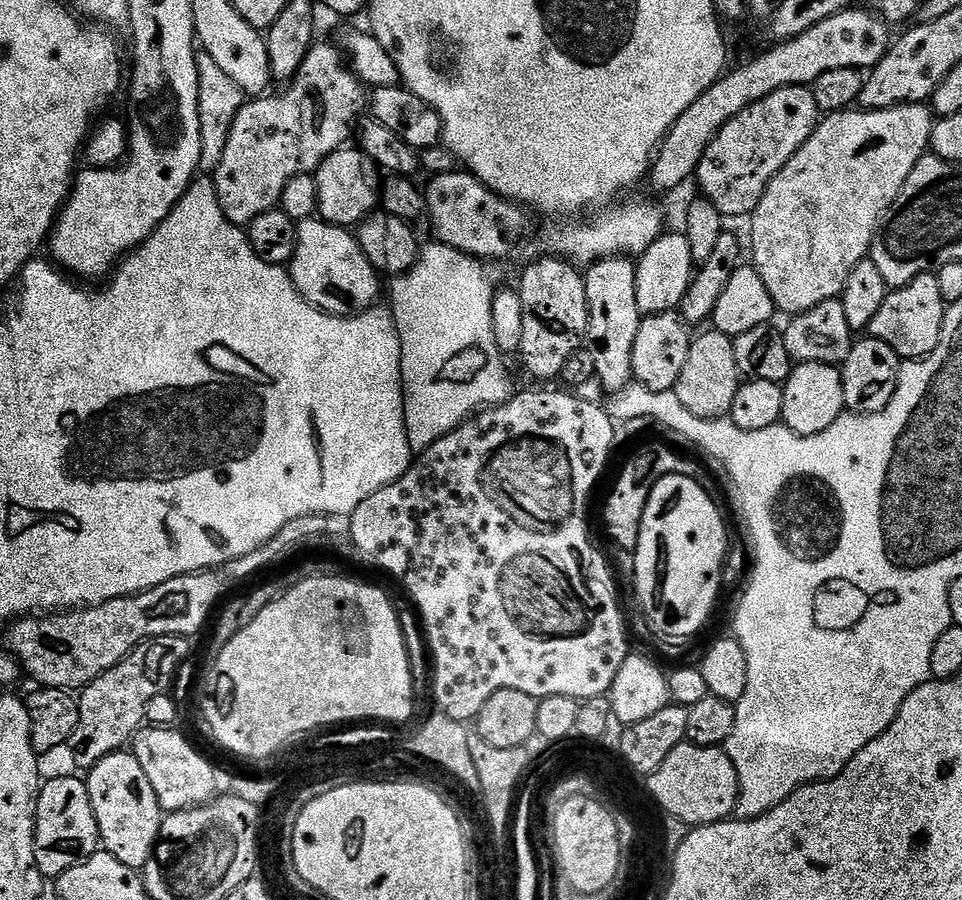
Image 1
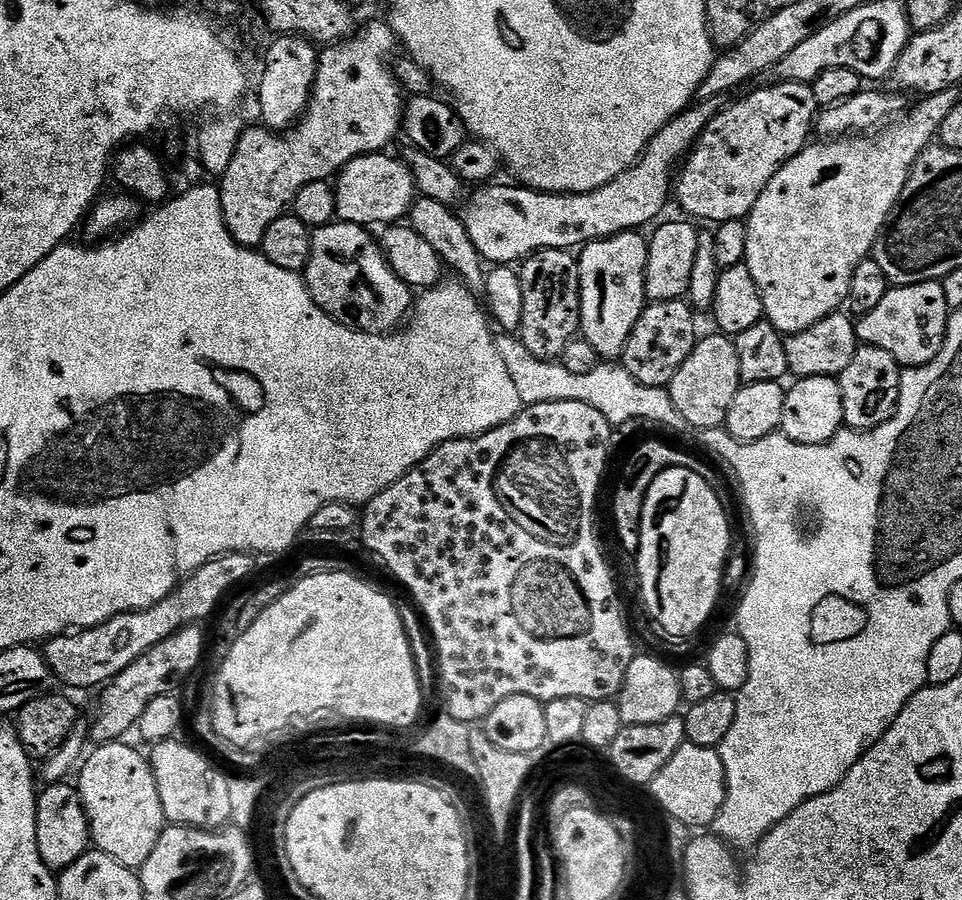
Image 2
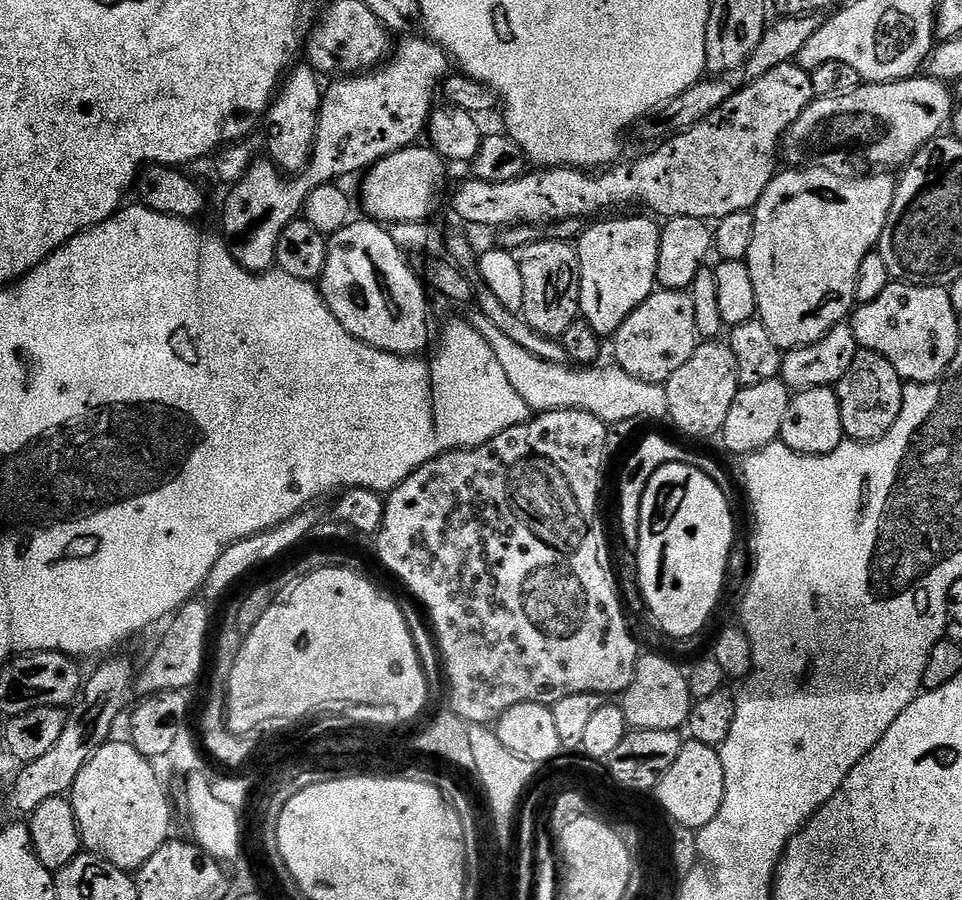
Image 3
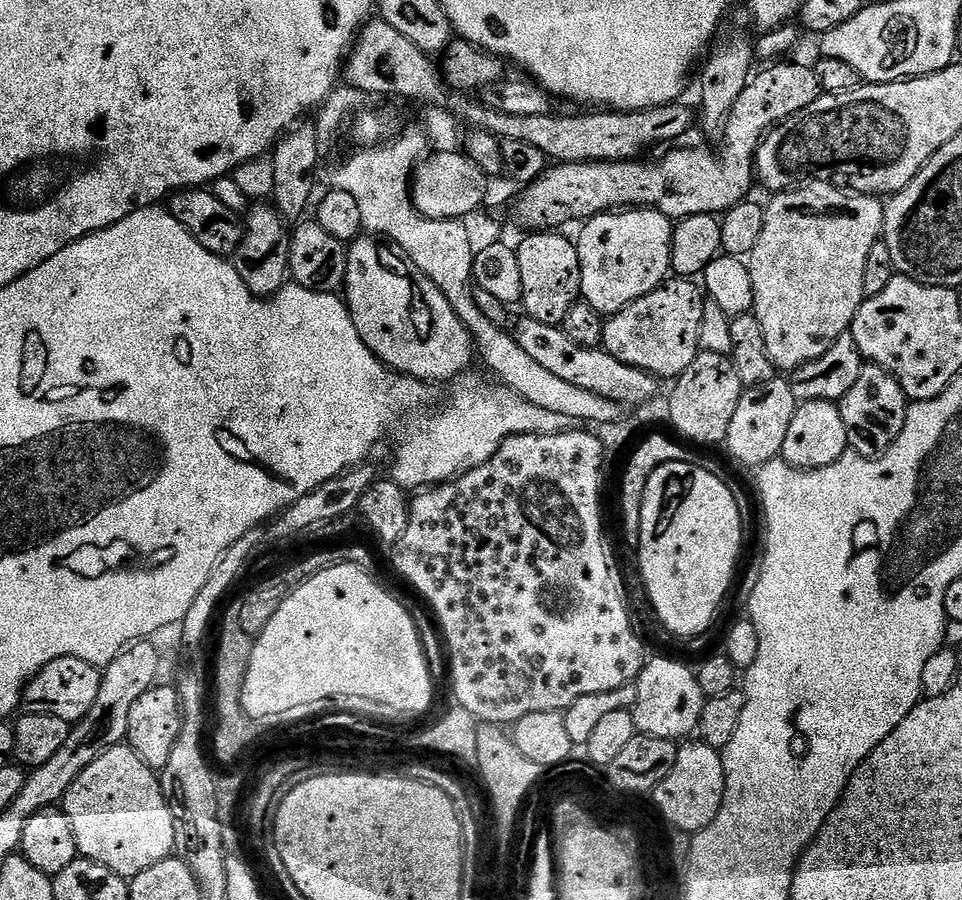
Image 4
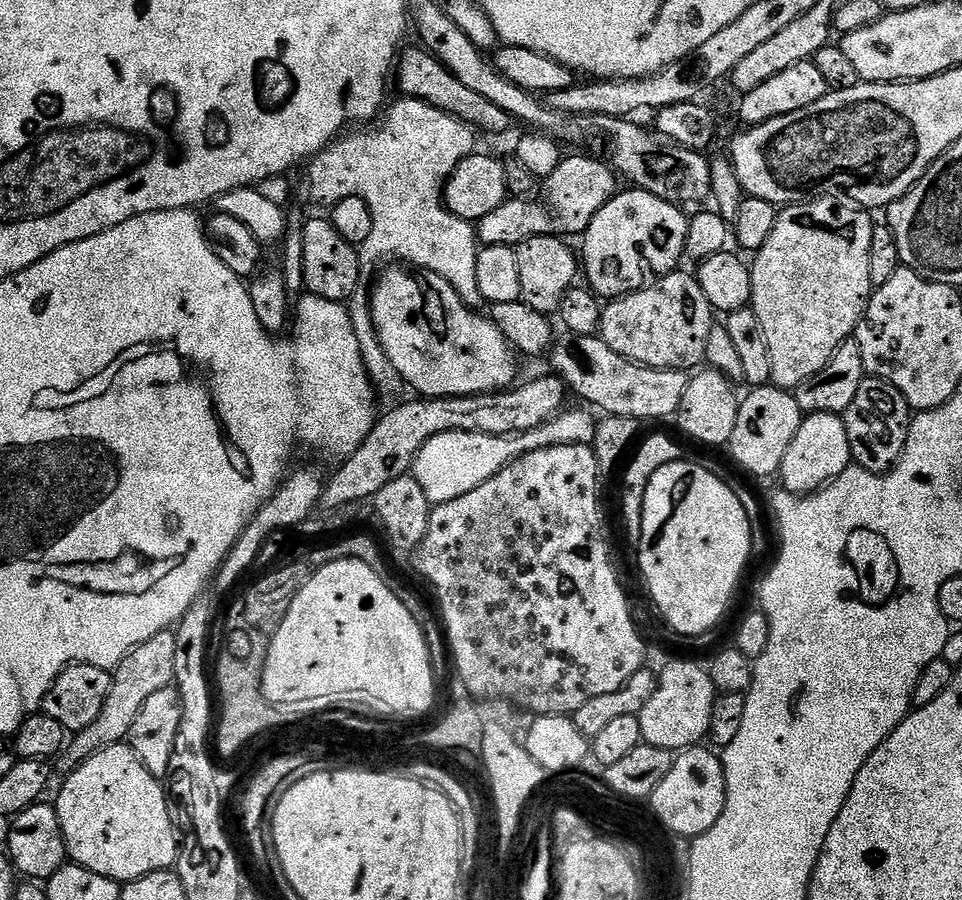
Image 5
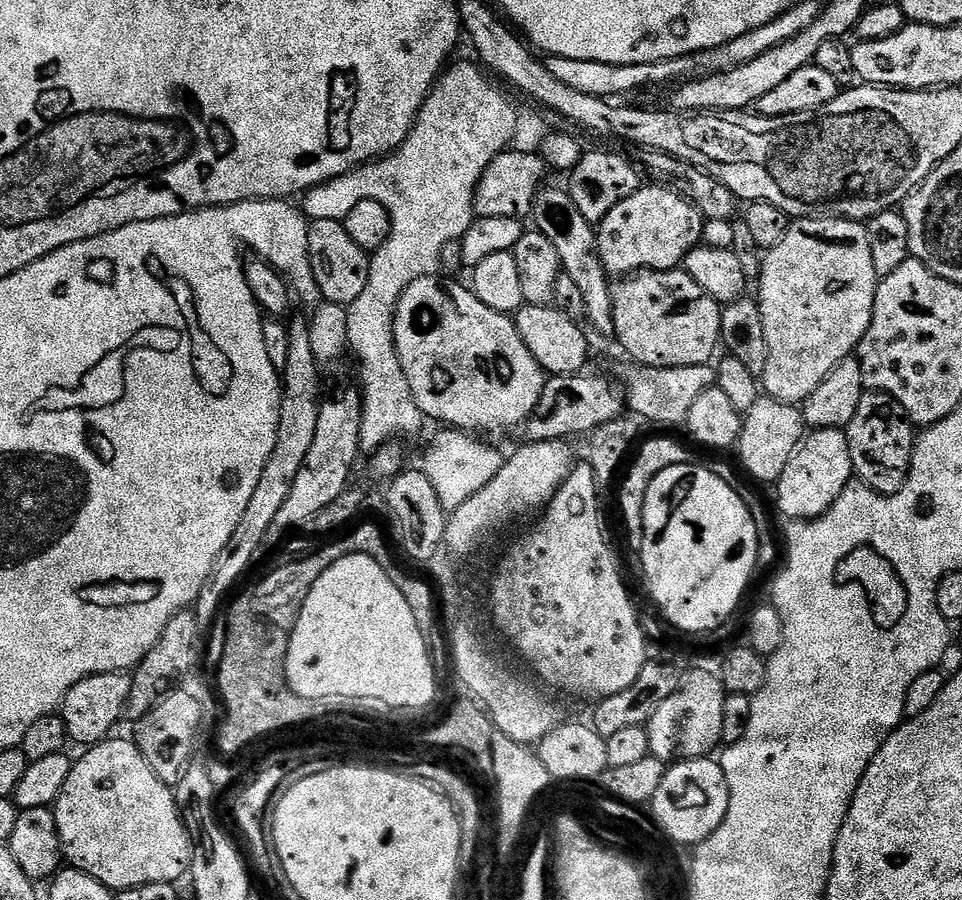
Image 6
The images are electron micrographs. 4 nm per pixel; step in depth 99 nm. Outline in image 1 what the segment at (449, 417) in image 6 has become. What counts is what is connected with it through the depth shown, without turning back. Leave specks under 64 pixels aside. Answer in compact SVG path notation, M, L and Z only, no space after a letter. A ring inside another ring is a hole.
M319 218L301 220L297 223L296 249L290 271L298 294L302 294L302 298L306 298L308 304L313 304L315 308L328 312L331 316L354 316L358 312L364 312L367 308L373 307L382 296L382 288L380 292L381 273L377 272L370 258L366 258L355 235L347 228L340 228L337 224L327 224Z

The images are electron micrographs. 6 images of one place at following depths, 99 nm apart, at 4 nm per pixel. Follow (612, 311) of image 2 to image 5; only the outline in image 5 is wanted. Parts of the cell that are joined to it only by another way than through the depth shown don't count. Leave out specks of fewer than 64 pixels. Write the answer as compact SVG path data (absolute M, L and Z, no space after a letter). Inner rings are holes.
M629 187L628 192L617 191L598 214L592 216L587 230L582 233L584 240L584 256L582 252L582 272L588 275L587 287L601 298L629 296L632 292L644 287L647 272L667 274L681 267L680 259L685 259L686 234L688 233L689 217L684 216L685 209L673 201L663 200L641 188Z

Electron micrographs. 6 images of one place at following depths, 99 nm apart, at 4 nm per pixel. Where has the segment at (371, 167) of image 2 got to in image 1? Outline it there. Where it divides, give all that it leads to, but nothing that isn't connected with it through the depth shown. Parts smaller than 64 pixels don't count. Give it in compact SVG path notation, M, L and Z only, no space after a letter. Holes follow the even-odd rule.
M356 146L339 148L330 158L326 158L314 173L318 184L319 219L327 224L337 224L340 228L351 229L361 220L368 219L377 211L382 200L382 176L371 158Z

